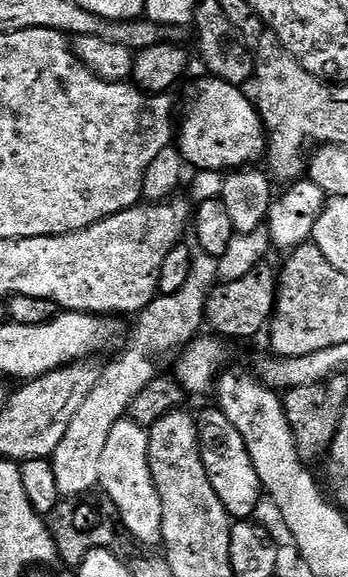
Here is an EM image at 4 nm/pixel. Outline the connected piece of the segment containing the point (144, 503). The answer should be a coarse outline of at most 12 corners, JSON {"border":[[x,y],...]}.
{"border":[[118,421],[99,487],[141,545],[161,543],[148,428]]}

